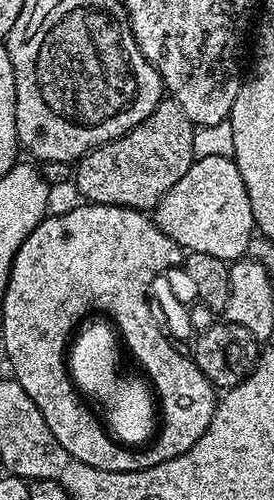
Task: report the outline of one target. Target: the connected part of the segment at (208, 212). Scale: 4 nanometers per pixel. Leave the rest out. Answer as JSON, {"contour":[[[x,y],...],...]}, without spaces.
{"contour":[[[209,155],[196,159],[181,175],[181,180],[173,183],[173,187],[163,200],[159,202],[153,213],[153,220],[165,235],[192,253],[213,255],[217,259],[234,263],[244,256],[243,253],[251,245],[251,232],[256,232],[257,226],[253,219],[253,207],[249,203],[249,195],[245,191],[245,179],[241,179],[241,171],[234,159],[221,155]]]}

